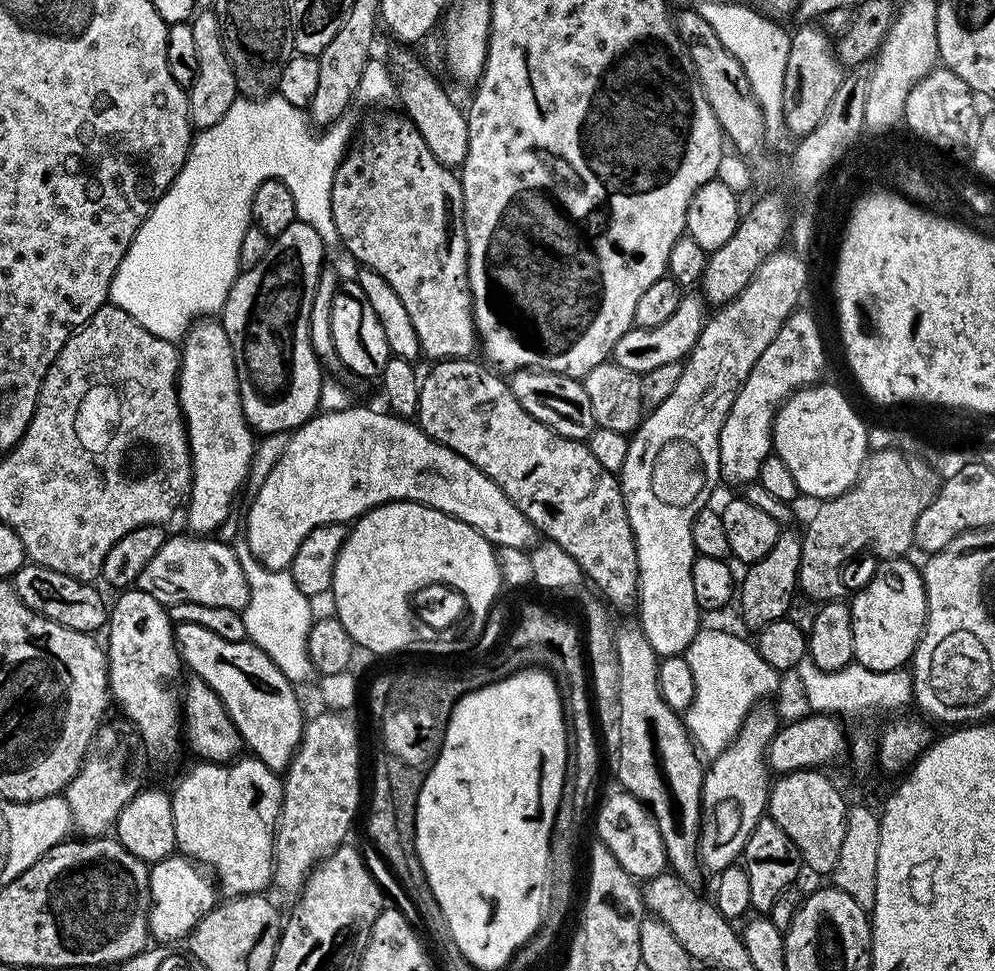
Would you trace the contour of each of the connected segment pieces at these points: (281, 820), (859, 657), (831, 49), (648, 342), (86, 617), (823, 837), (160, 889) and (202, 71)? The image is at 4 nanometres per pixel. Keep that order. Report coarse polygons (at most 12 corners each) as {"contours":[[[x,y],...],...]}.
{"contours":[[[307,721],[283,773],[272,884],[299,893],[349,839],[360,740]],[[908,558],[875,565],[851,597],[854,660],[905,667],[926,590]],[[816,22],[791,33],[782,111],[793,137],[830,110],[846,69]],[[681,295],[653,328],[633,326],[615,364],[643,374],[681,363],[698,342],[705,301]],[[27,563],[18,598],[70,630],[96,634],[109,601],[92,582]],[[823,771],[786,772],[767,815],[831,874],[849,805]],[[183,854],[151,865],[148,934],[183,941],[218,903]],[[215,11],[190,23],[198,78],[187,89],[193,129],[217,124],[238,99]]]}

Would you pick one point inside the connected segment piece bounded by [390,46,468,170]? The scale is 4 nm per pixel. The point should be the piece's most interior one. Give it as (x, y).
(444, 127)

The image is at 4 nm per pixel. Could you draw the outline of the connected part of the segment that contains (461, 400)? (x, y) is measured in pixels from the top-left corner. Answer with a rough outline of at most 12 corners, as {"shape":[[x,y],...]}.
{"shape":[[472,358],[419,381],[420,429],[638,600],[617,473]]}

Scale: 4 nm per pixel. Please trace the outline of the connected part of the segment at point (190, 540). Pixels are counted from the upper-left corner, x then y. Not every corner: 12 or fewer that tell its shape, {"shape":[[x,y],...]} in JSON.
{"shape":[[167,537],[136,580],[159,604],[242,611],[229,543]]}

